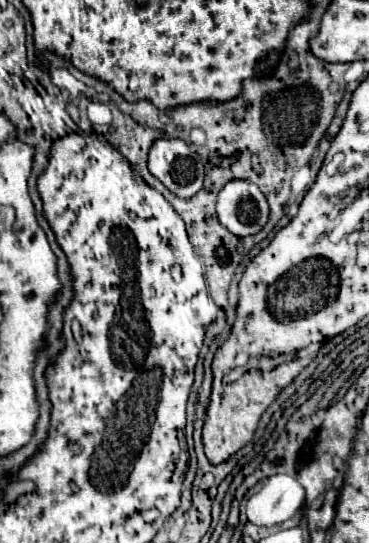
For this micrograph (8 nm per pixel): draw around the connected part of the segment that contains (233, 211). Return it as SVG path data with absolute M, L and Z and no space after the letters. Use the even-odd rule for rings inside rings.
M230 180L218 194L216 214L222 226L242 238L264 228L268 220L268 202L256 184L248 180Z

